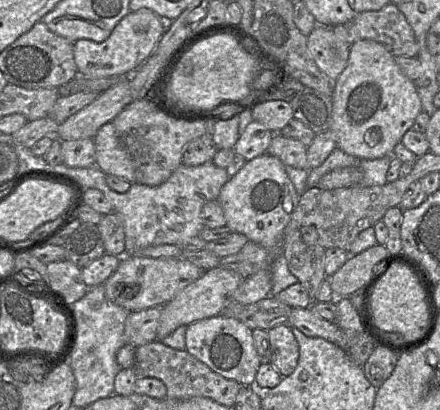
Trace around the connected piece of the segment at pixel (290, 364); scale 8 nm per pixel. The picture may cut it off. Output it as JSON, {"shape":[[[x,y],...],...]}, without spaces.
{"shape":[[[279,324],[268,330],[271,360],[282,377],[289,376],[296,369],[299,359],[299,345],[291,330],[286,324]]]}

